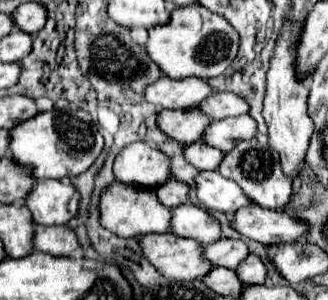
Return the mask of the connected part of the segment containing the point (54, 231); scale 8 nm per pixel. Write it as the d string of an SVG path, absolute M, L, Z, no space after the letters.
M37 225L35 227L35 251L45 251L51 255L71 255L79 249L79 239L75 231L67 225Z

